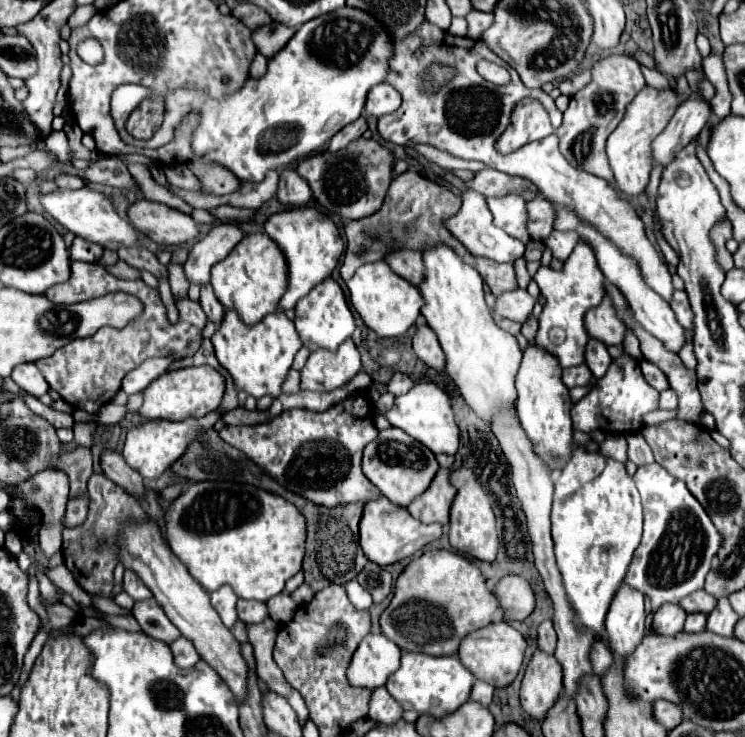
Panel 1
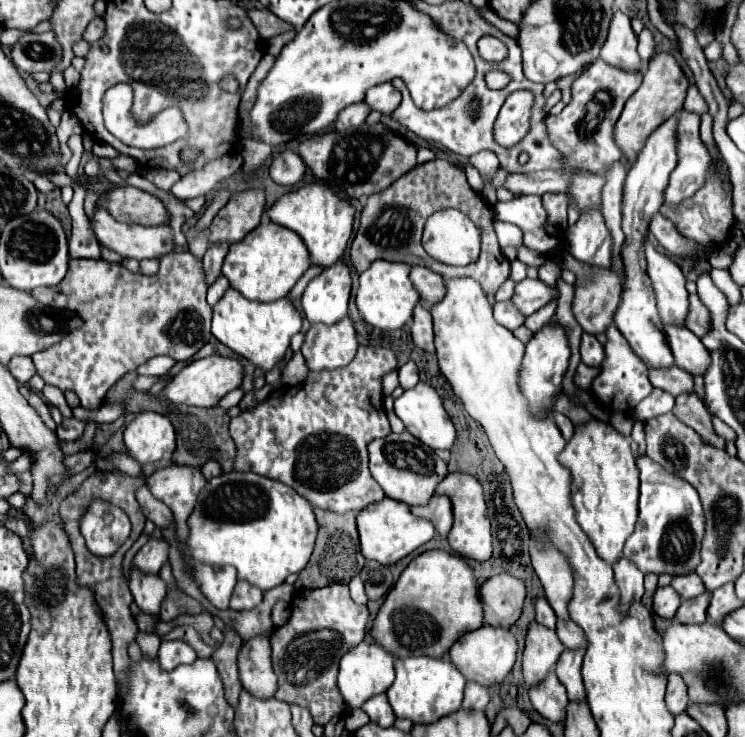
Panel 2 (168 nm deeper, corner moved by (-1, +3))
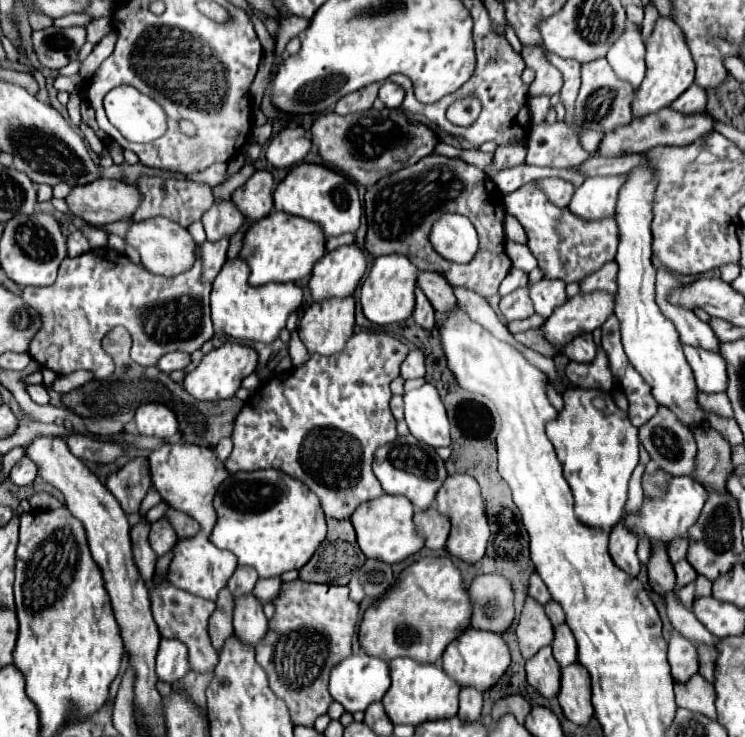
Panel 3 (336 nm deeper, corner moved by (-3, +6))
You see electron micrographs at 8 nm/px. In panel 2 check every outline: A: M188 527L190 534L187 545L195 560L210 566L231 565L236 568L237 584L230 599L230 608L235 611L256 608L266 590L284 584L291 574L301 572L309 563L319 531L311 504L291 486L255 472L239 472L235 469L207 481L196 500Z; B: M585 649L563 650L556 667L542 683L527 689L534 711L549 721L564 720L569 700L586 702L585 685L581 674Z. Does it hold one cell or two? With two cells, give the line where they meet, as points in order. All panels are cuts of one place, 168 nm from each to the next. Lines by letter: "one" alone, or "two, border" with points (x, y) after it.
A: two, border (237, 579), (245, 579), (264, 592)
B: two, border (553, 670), (562, 685), (569, 699)

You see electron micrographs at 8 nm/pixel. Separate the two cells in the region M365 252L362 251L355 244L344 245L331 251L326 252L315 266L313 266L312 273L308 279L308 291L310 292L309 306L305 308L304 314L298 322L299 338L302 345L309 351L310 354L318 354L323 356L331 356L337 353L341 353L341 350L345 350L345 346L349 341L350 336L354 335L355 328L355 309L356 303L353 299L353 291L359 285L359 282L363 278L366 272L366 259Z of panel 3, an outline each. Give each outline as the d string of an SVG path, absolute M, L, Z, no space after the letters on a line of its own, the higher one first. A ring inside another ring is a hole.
M355 244L344 245L326 252L308 279L311 302L345 299L353 296L366 272L365 252Z
M352 296L345 299L332 299L322 302L311 302L305 308L298 322L299 338L310 354L331 356L341 353L350 336L354 335L356 303Z

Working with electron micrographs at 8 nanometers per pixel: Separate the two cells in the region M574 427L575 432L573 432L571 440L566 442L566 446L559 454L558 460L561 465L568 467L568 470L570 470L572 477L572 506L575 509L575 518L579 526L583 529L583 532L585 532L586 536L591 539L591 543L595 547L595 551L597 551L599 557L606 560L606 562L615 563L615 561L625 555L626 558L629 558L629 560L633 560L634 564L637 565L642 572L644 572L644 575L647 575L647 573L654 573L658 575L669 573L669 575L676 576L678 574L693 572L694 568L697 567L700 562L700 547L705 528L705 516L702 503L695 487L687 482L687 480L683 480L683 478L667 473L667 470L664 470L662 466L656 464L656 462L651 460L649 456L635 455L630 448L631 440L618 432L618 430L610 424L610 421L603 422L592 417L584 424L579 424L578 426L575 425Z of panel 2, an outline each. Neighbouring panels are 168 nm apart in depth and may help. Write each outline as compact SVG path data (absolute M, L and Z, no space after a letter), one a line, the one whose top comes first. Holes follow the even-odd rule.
M592 417L584 424L574 426L571 440L558 456L561 465L568 467L572 477L571 495L575 518L586 536L591 539L595 551L606 562L615 563L623 556L625 540L635 528L638 516L638 498L640 494L640 473L637 469L636 457L630 448L631 440L618 432L610 424Z
M649 456L636 457L640 473L638 516L635 528L625 540L623 555L633 560L644 575L669 573L676 576L693 572L700 562L705 516L700 496L687 480L667 473Z

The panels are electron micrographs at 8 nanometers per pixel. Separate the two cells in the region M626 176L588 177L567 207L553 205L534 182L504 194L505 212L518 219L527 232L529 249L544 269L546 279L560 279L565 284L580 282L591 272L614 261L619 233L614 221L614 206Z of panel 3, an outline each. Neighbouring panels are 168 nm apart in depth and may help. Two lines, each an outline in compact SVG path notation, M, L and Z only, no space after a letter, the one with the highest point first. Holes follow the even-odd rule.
M626 176L588 177L567 204L573 215L585 221L614 216L617 196Z
M534 182L504 194L504 205L506 214L518 219L527 232L527 246L537 258L538 267L544 269L546 279L560 279L565 284L580 282L616 257L619 233L614 216L600 221L580 219L568 207L553 205Z

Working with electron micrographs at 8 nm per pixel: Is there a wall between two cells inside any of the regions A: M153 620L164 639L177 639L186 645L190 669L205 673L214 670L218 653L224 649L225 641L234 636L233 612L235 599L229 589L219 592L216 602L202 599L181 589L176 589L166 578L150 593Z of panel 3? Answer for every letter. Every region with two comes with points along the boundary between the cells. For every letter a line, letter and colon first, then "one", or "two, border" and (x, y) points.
A: two, border (216, 602), (207, 621), (207, 633), (212, 647), (217, 653)

